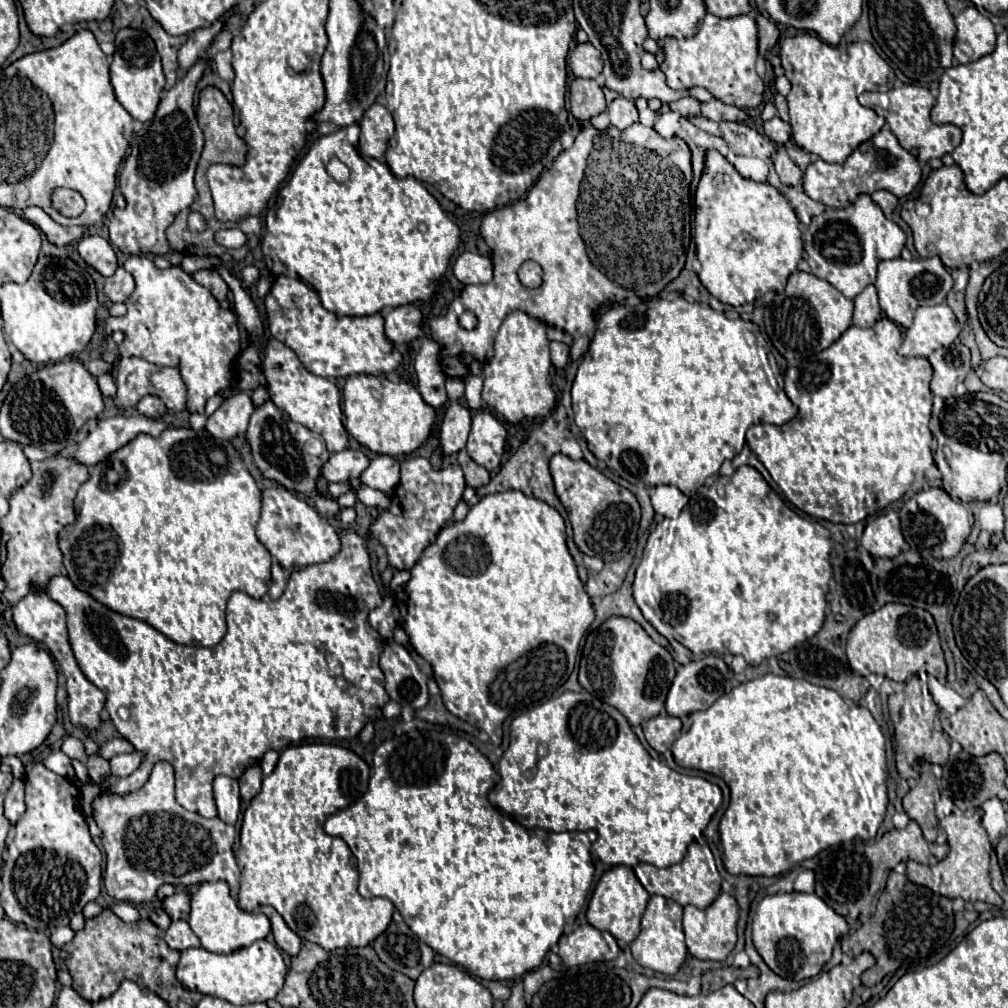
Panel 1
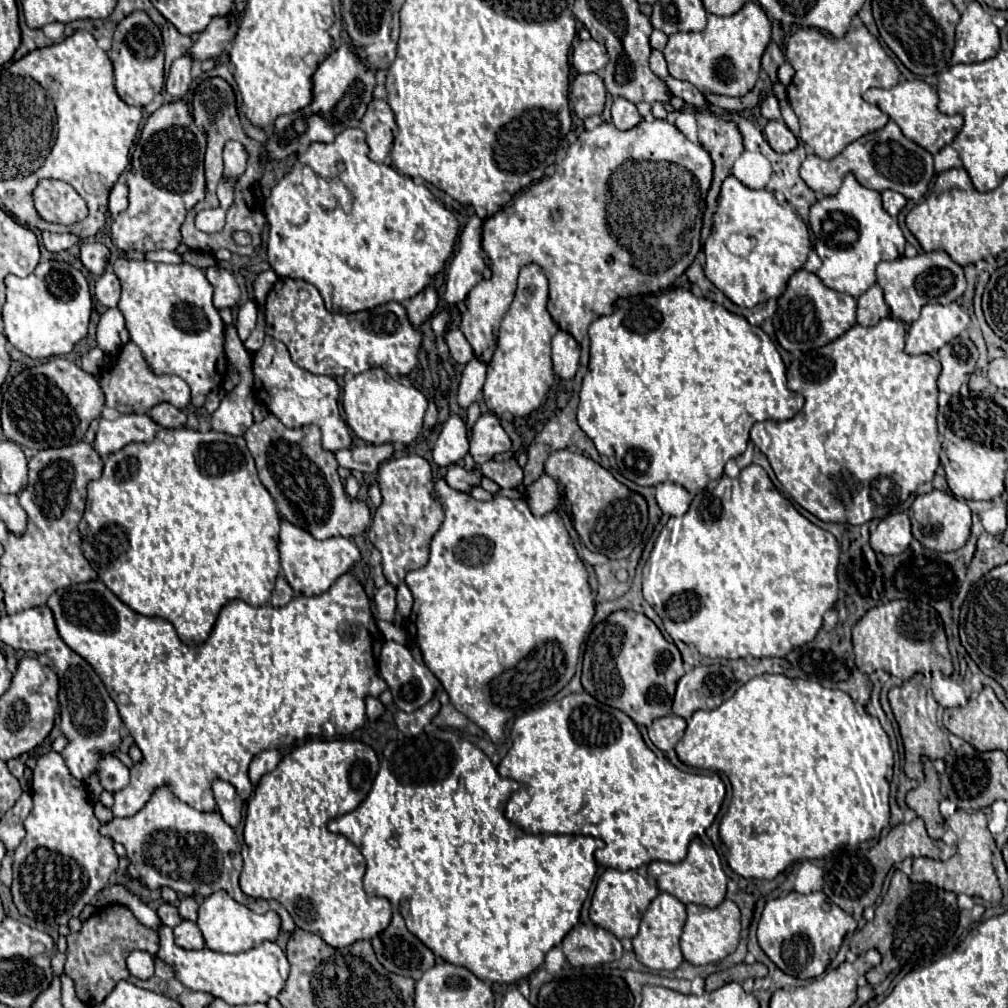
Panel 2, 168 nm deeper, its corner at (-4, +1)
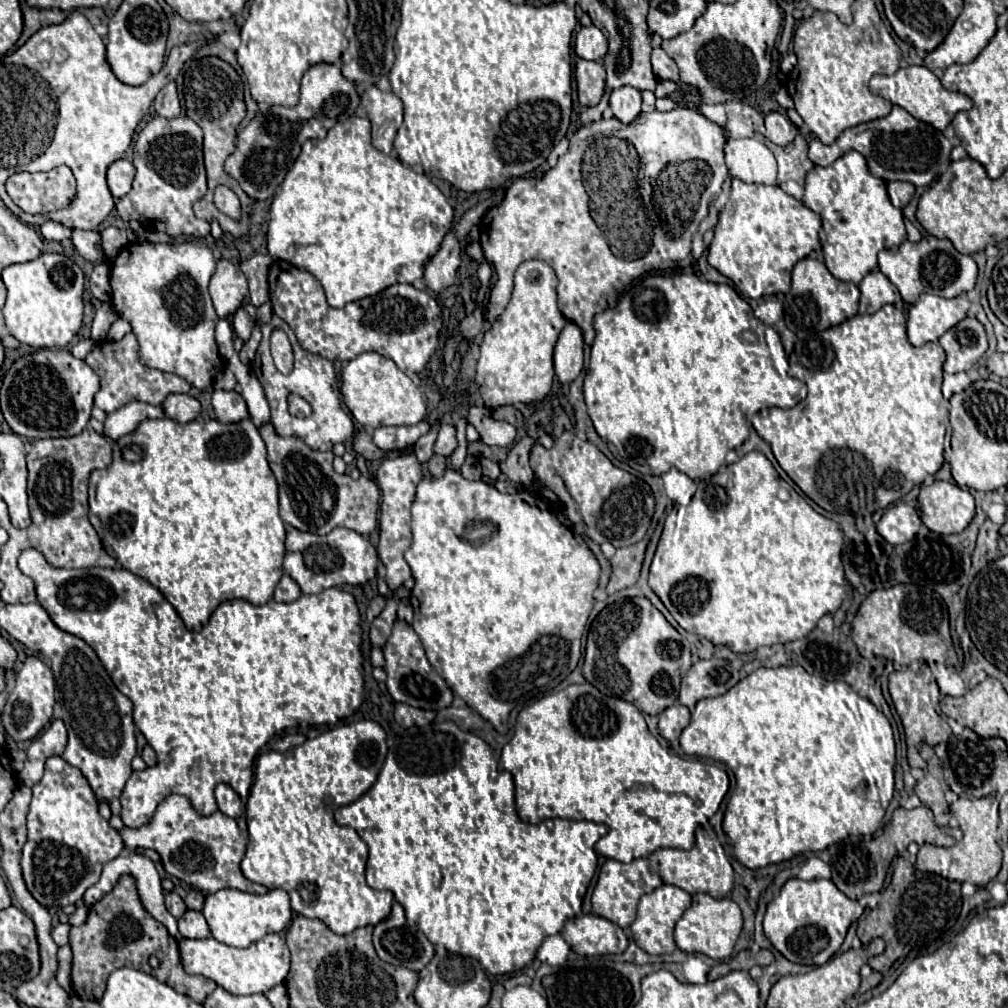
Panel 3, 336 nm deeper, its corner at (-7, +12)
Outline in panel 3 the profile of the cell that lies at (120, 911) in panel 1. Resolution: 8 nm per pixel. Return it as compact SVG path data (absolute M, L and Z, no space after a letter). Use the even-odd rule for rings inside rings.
M265 935L261 941L253 943L249 949L229 947L213 937L205 939L183 939L179 943L181 961L187 973L197 973L213 979L225 991L233 995L253 995L267 993L271 987L285 981L289 973L289 947L279 935Z

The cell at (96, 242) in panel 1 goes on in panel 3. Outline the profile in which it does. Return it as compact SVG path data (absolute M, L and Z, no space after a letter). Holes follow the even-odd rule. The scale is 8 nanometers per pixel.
M73 229L71 233L71 241L77 249L77 253L81 257L85 257L91 263L103 261L103 249L101 249L101 235L97 231L81 231L81 229Z

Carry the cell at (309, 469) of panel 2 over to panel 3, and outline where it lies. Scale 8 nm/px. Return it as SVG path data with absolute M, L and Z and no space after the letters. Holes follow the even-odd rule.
M271 423L261 427L259 433L267 445L269 467L279 483L279 509L287 525L315 535L327 535L335 527L347 527L365 537L375 531L379 487L373 479L353 481L349 475L335 473L331 451L313 451L297 437L279 437Z

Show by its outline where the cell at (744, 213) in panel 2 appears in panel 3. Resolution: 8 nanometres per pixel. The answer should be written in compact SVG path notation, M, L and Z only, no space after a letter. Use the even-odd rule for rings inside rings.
M733 179L731 195L719 213L707 259L709 265L729 277L735 287L751 299L787 293L793 265L821 247L819 229L821 217L787 195L779 185L747 185Z

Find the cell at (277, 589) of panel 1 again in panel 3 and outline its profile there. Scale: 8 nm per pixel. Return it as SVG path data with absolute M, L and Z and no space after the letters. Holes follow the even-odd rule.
M283 575L281 581L279 581L279 585L277 585L277 589L275 589L273 599L279 601L279 603L291 603L291 601L295 601L299 597L301 597L299 585L289 575Z

